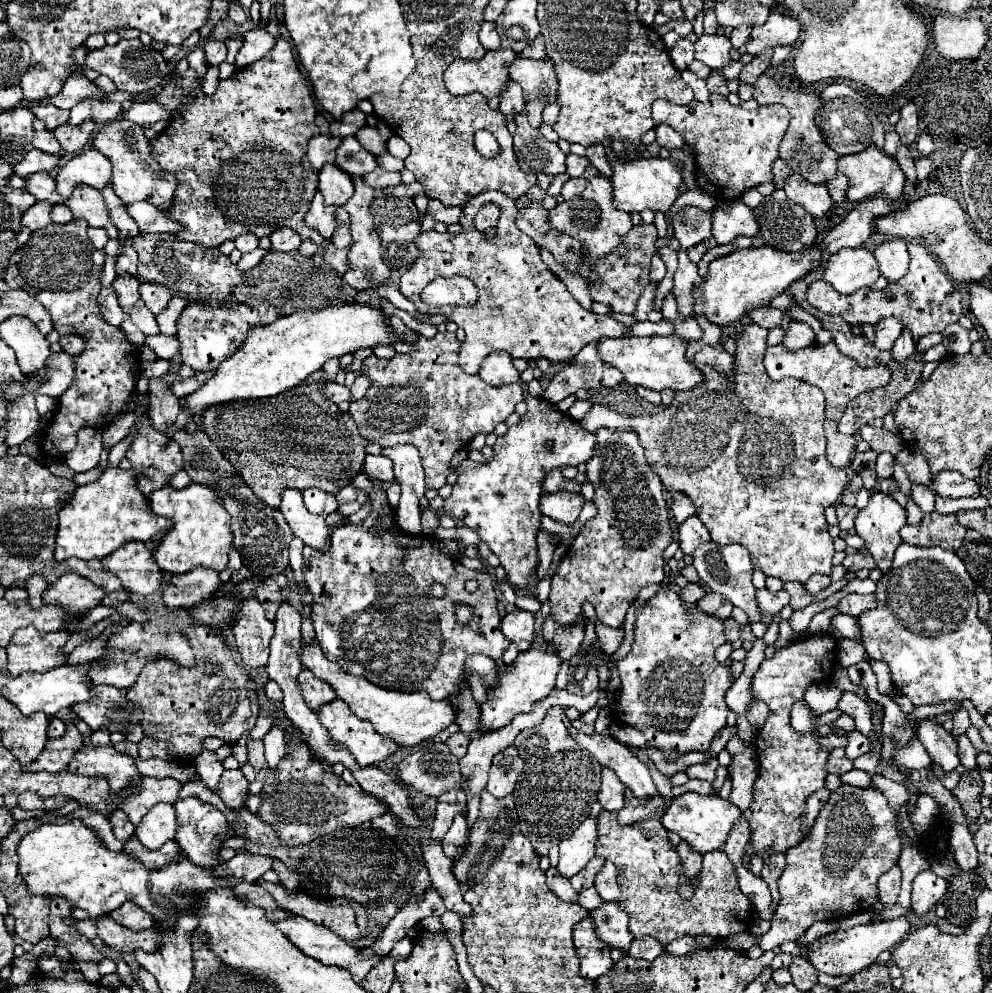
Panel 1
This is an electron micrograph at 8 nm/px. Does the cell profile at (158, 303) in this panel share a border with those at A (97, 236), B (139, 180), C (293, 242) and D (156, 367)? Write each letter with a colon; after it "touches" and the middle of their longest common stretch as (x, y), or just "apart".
A: apart
B: apart
C: apart
D: apart

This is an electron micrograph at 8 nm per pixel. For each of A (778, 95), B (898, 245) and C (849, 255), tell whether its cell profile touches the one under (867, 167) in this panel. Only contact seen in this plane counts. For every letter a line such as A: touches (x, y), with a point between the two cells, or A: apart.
A: touches (835, 165)
B: apart
C: apart

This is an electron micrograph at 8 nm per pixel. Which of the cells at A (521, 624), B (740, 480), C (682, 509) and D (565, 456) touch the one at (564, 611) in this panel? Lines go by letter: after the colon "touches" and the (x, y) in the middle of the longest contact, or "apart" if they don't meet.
A: apart
B: touches (641, 447)
C: touches (671, 518)
D: touches (594, 448)

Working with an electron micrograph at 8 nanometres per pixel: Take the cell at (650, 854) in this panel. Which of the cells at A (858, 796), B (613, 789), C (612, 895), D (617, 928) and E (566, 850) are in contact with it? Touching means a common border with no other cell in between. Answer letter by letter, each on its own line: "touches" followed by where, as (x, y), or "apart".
A: touches (732, 935)
B: touches (609, 810)
C: touches (615, 878)
D: touches (628, 919)
E: touches (596, 836)

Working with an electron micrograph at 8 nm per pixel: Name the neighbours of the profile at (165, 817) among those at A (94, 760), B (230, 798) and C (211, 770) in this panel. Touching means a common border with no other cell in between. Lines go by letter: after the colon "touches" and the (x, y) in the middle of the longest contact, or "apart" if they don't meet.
A: apart
B: apart
C: apart

